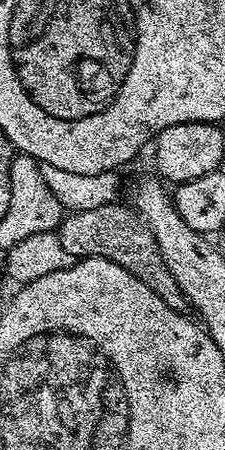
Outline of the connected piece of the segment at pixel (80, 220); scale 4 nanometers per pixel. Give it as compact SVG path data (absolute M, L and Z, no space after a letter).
M118 201L99 205L99 209L66 214L56 230L63 249L77 261L86 257L106 259L127 269L127 273L139 277L139 281L143 281L143 285L147 285L147 289L154 291L164 303L171 305L171 309L181 311L183 296L179 289L179 281L175 281L171 269L167 269L161 251L157 248L155 237L142 223L140 215L133 210L132 206L125 204L124 207L123 203Z

